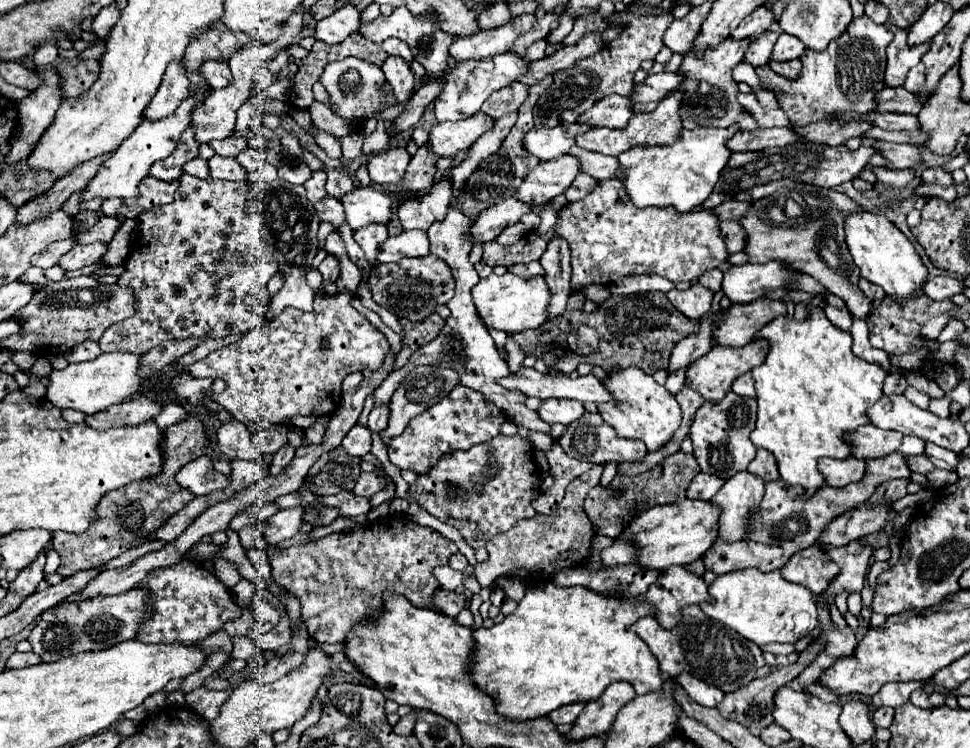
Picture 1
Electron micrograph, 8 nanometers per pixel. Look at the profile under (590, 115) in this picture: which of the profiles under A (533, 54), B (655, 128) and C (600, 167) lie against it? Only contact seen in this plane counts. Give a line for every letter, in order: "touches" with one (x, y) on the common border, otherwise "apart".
A: apart
B: touches (616, 127)
C: apart

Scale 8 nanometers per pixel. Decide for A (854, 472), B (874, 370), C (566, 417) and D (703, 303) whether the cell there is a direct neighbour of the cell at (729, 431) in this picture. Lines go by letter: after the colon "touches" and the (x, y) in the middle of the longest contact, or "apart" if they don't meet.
A: apart
B: touches (754, 426)
C: apart
D: apart

